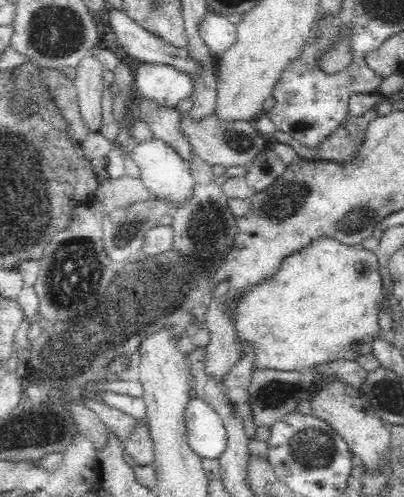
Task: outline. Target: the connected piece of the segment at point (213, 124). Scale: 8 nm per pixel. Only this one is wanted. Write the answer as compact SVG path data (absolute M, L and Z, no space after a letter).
M177 108L175 111L181 116L181 131L192 145L194 153L211 166L236 167L236 165L244 165L248 161L253 161L256 156L270 146L270 138L261 136L253 122L220 120L216 116L216 111L202 120L194 120L190 116L190 111L182 112Z

